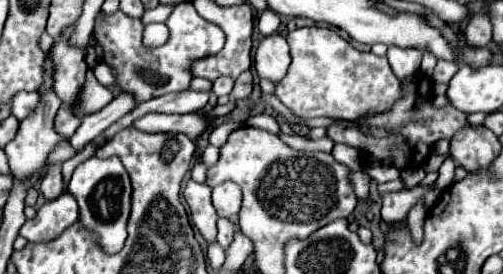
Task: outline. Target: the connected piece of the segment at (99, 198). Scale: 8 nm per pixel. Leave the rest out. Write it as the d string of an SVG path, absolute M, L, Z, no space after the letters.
M92 157L80 163L74 169L74 175L70 183L66 185L66 191L72 193L74 199L78 201L78 207L80 207L78 221L84 225L84 229L98 235L96 243L100 245L100 249L108 255L118 253L126 241L126 223L130 217L130 195L132 195L130 177L124 165L120 163L120 159L118 157L110 157L110 159Z

